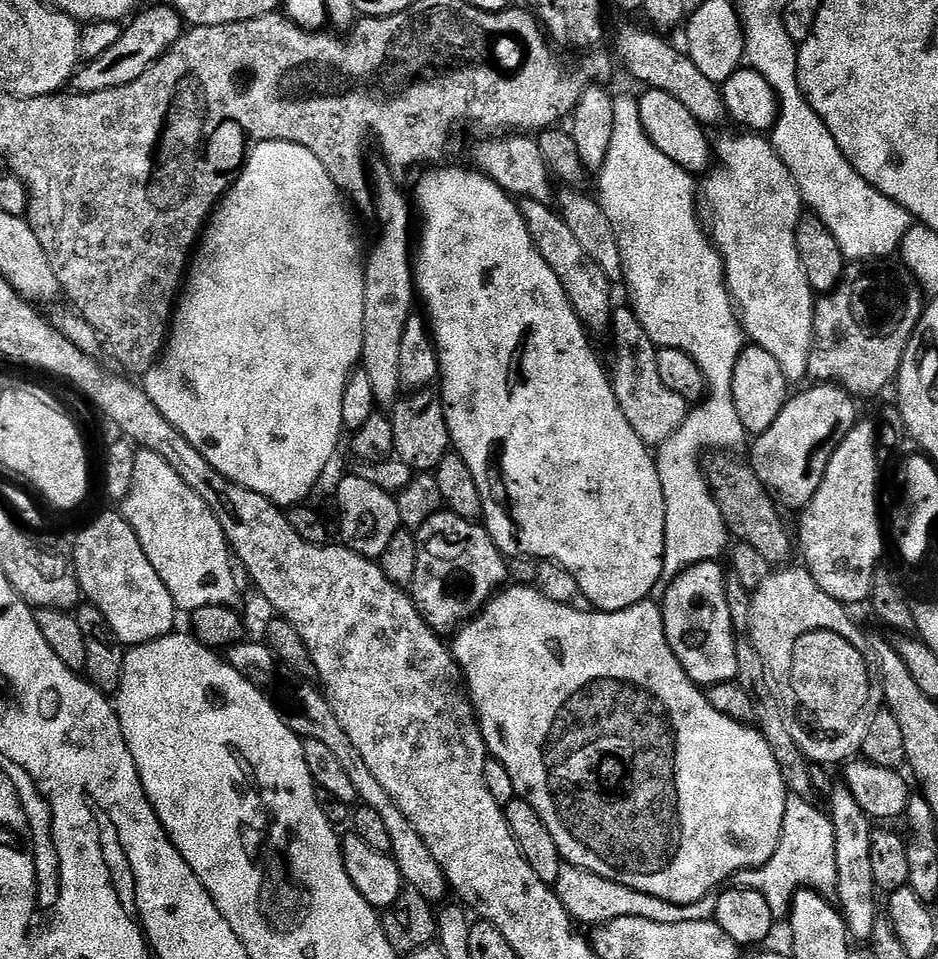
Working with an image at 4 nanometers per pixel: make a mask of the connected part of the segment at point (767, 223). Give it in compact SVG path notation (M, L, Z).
M740 135L744 136L720 136L717 140L715 137L714 167L698 184L698 215L704 231L724 260L724 283L738 309L745 337L755 347L774 354L774 362L778 362L784 379L795 382L808 376L814 326L814 293L810 282L806 282L806 270L802 270L796 241L796 226L802 215L800 188L776 149L763 135Z

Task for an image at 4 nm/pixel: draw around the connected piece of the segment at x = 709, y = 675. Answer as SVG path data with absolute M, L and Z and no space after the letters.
M704 560L679 572L667 585L662 599L664 633L682 666L698 686L727 684L739 674L736 657L737 633L732 633L732 608L724 589L724 572L719 563Z

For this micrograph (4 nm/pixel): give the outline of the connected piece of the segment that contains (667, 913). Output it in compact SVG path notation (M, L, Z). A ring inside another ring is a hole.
M567 862L561 863L558 878L554 889L561 904L565 907L570 917L577 923L599 926L608 924L614 918L638 917L646 918L652 922L694 922L715 919L717 898L719 893L708 892L698 902L692 904L676 904L666 902L665 899L654 898L632 887L622 886L610 879L586 871L584 868L574 867Z

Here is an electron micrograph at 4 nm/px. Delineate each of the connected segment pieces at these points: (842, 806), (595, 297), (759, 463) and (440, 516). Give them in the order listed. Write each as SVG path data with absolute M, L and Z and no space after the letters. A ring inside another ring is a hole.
M839 786L830 796L828 810L834 826L835 834L835 865L838 866L835 897L838 898L839 909L848 927L849 935L856 941L869 941L875 928L878 911L876 896L878 889L872 874L871 834L872 820L865 813L846 786Z
M521 199L520 213L530 230L530 238L539 250L540 256L546 258L550 270L558 274L562 282L562 290L566 290L566 298L572 303L572 309L589 333L595 334L609 327L612 304L612 288L608 276L582 250L582 246L570 232L570 227L560 216L559 211L538 201ZM612 304L612 305L611 305ZM609 307L609 308L608 308Z
M819 382L811 386L797 396L789 395L782 414L774 418L774 426L751 441L751 468L784 510L803 510L814 498L834 450L858 423L857 401L845 388Z
M447 510L438 511L422 522L414 535L417 561L410 585L412 601L433 632L451 633L477 615L505 583L500 577L500 567L506 563L506 557L483 523L464 520Z

